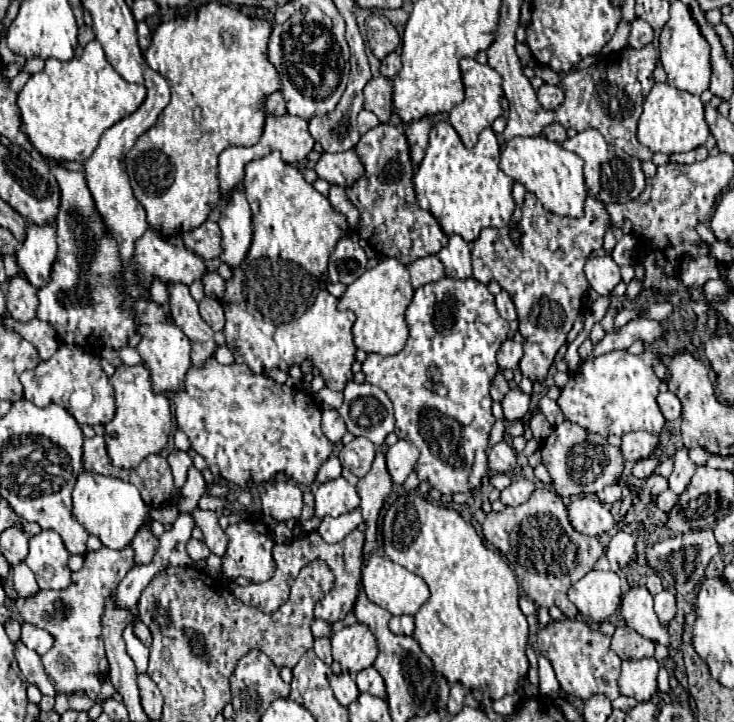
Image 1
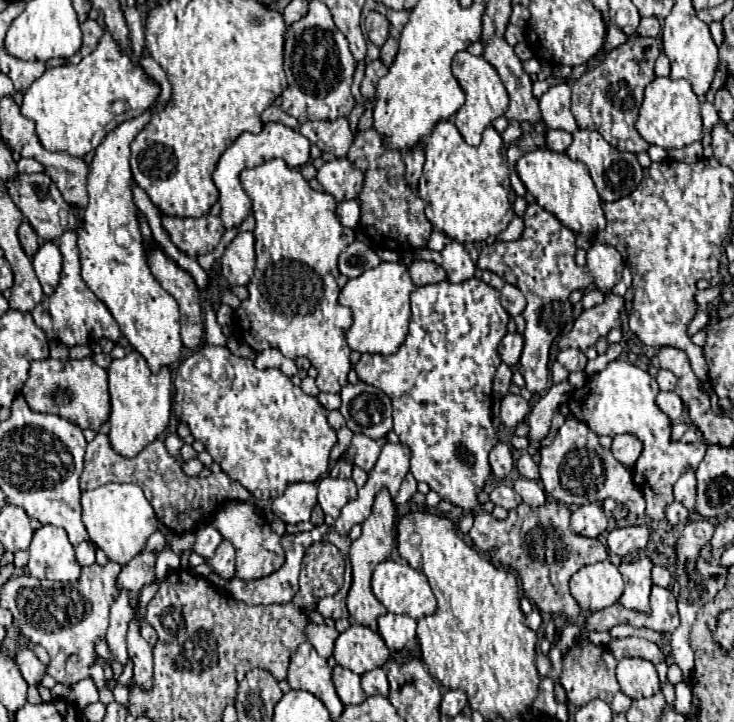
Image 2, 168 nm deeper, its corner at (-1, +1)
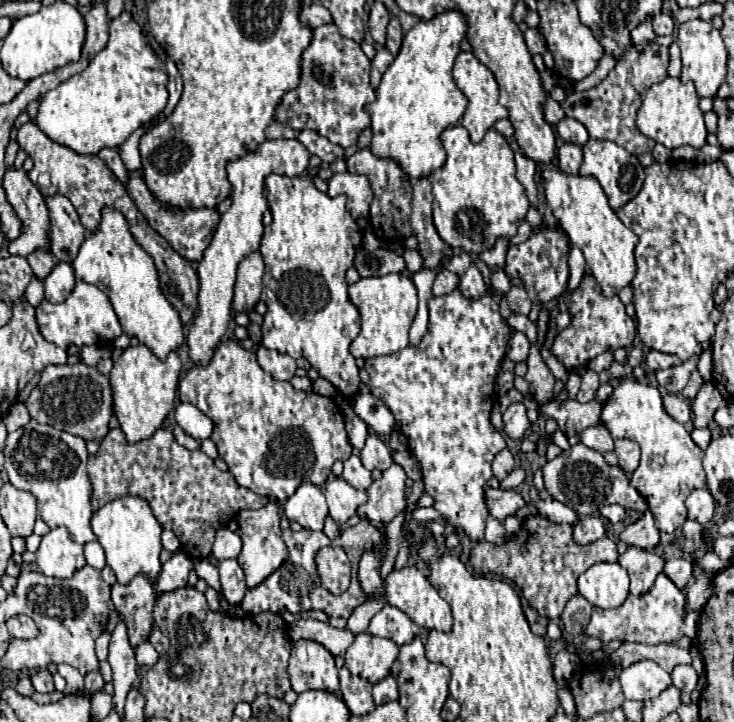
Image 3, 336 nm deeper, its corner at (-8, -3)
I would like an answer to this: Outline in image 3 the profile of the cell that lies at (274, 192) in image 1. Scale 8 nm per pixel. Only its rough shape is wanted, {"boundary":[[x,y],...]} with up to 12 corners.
{"boundary":[[265,176],[265,348],[359,392],[345,196]]}

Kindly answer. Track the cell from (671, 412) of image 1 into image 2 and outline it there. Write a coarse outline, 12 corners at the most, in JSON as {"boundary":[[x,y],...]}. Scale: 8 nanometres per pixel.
{"boundary":[[660,392],[656,404],[670,420],[682,416],[684,403],[676,392]]}

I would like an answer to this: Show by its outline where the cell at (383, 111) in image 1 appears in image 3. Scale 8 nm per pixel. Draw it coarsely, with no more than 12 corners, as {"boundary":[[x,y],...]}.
{"boundary":[[379,48],[371,60],[371,88],[379,86],[381,76],[391,66],[393,56]]}

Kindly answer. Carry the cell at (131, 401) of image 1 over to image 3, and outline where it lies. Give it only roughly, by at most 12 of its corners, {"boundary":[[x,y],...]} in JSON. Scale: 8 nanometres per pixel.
{"boundary":[[125,348],[109,374],[127,438],[151,438],[175,406],[181,360]]}

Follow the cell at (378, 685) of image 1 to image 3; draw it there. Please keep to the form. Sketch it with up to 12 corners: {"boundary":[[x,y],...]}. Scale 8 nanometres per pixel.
{"boundary":[[391,676],[373,686],[375,704],[397,700],[397,682]]}

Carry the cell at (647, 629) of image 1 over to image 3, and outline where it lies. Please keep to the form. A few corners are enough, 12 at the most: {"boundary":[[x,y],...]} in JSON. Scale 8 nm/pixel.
{"boundary":[[629,546],[619,564],[629,572],[631,594],[653,588],[665,562]]}

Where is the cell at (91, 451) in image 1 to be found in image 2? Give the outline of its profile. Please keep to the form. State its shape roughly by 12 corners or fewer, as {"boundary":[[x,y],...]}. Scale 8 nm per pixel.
{"boundary":[[98,432],[80,488],[134,482],[174,534],[212,524],[252,494],[224,472],[186,476],[160,438],[124,458]]}

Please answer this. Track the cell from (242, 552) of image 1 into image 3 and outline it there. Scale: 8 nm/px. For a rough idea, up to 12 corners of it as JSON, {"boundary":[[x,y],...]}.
{"boundary":[[275,502],[237,514],[247,586],[287,558]]}

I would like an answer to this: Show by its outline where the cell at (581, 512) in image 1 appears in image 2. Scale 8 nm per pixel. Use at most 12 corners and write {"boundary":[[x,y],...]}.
{"boundary":[[598,504],[576,508],[570,530],[598,538],[608,518]]}

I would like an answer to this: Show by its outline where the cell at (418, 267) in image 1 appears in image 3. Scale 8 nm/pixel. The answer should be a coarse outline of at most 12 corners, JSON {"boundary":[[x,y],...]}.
{"boundary":[[447,268],[433,282],[433,296],[453,292],[457,288],[457,274]]}

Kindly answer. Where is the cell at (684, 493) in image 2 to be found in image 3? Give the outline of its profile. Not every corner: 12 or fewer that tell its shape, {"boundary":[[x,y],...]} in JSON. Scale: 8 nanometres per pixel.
{"boundary":[[707,488],[693,490],[685,500],[691,520],[707,524],[715,512]]}

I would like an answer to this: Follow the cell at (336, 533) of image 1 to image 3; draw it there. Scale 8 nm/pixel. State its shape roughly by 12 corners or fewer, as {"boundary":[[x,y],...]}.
{"boundary":[[403,466],[367,488],[359,518],[391,522],[407,506]]}

